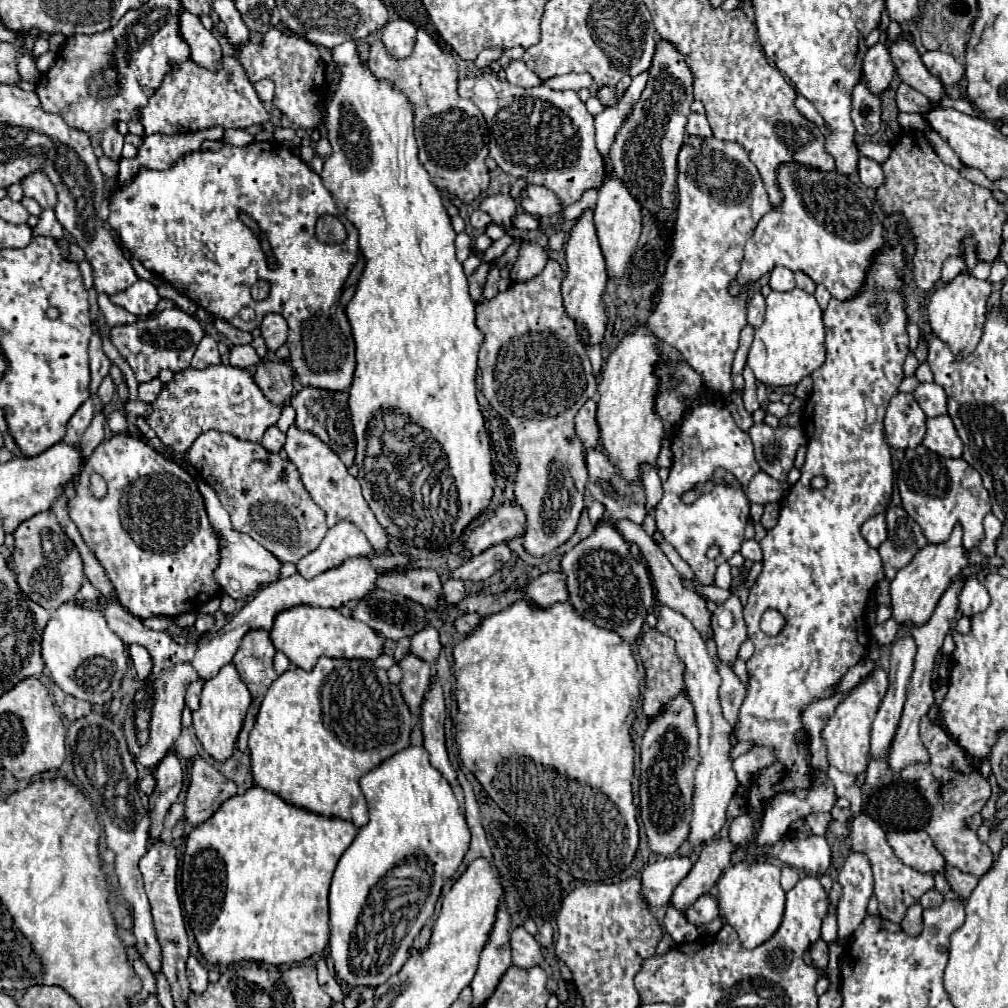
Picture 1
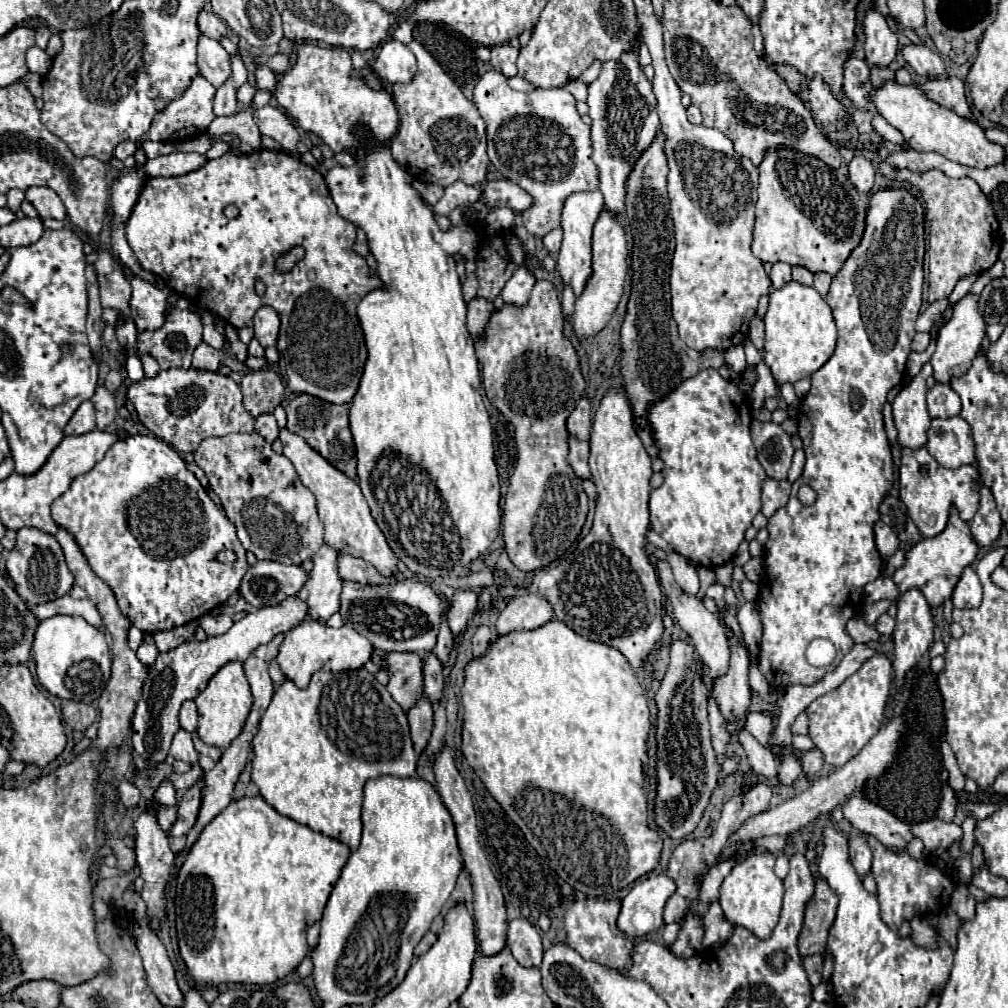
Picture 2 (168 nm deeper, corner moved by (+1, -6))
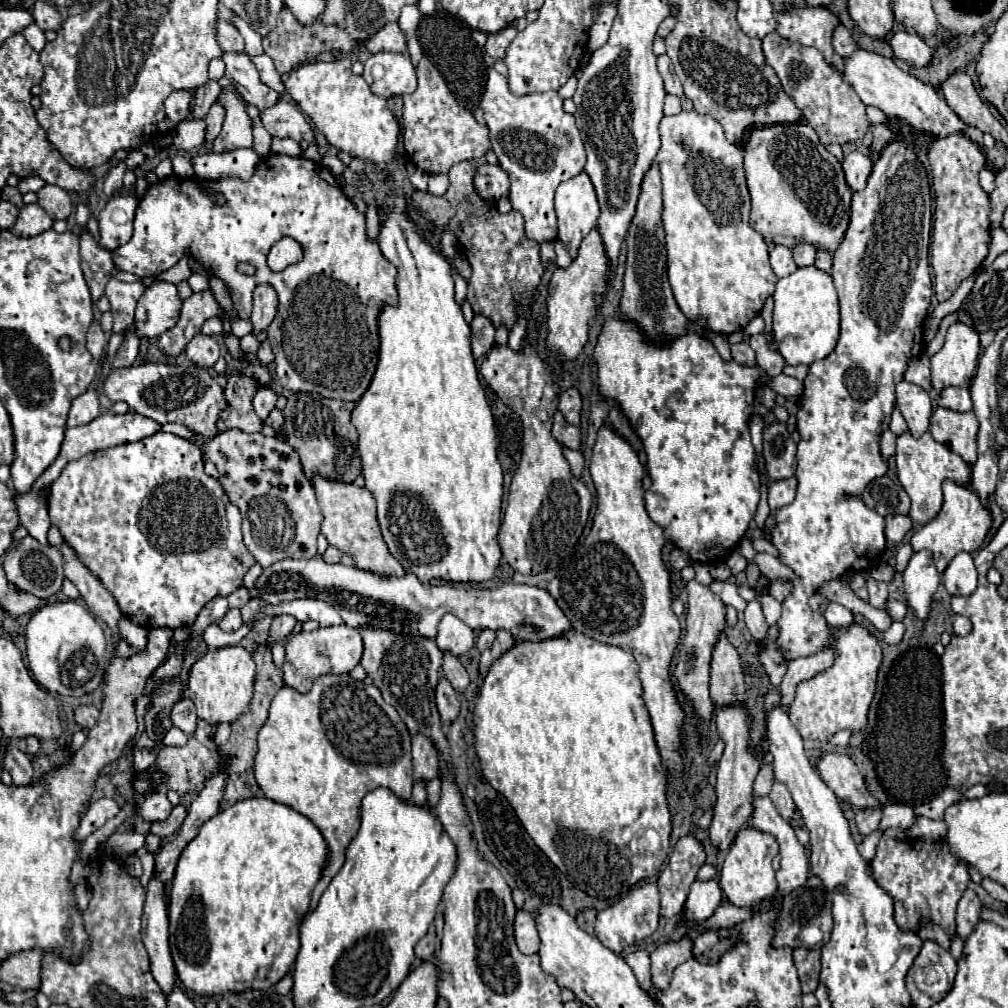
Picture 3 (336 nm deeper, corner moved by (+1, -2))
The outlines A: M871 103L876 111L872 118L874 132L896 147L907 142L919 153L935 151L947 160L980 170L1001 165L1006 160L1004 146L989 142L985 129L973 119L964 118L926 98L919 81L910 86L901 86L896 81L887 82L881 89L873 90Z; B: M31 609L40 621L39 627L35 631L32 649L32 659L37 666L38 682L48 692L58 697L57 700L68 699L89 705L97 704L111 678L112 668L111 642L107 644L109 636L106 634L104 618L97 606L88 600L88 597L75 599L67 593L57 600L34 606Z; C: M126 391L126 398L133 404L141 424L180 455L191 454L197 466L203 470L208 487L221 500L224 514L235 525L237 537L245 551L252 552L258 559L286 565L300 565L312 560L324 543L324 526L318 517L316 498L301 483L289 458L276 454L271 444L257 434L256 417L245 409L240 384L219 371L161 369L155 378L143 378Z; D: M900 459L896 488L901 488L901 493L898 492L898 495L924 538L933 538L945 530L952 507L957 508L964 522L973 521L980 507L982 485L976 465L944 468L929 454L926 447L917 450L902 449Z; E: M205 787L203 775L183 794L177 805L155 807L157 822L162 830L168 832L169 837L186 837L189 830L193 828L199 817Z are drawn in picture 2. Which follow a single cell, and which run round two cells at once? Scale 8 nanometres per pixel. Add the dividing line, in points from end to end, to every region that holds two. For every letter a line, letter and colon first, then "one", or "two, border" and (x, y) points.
A: two, border (876, 113), (896, 127), (906, 141)
B: two, border (39, 620), (58, 614), (79, 616), (90, 625), (97, 627), (105, 633)
C: two, border (255, 431), (250, 433), (238, 431), (220, 436), (205, 437), (191, 454)
D: one
E: two, border (176, 805), (177, 816), (168, 832)

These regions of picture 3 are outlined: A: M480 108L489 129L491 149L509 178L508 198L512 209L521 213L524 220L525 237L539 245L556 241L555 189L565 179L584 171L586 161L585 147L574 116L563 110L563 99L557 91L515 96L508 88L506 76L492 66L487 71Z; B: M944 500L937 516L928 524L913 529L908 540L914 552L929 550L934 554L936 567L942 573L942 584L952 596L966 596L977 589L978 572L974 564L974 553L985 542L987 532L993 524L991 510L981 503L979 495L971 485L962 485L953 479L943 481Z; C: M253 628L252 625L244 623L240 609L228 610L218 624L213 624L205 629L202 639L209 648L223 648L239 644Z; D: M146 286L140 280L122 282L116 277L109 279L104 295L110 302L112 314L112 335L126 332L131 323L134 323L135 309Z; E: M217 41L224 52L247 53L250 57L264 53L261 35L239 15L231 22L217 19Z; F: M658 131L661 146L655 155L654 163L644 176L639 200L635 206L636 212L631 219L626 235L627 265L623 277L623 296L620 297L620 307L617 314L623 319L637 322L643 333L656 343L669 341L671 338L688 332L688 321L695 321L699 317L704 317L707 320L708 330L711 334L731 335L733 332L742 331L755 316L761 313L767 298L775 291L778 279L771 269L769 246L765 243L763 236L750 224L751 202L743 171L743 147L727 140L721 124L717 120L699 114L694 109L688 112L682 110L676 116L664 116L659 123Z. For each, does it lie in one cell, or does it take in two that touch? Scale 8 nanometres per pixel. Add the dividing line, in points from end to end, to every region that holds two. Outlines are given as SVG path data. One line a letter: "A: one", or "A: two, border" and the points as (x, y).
A: one
B: two, border (972, 554), (968, 551), (960, 551), (948, 563), (942, 573)
C: two, border (243, 622), (235, 631), (225, 631), (218, 624)
D: one
E: two, border (231, 22), (243, 39), (245, 52)
F: two, border (654, 163), (661, 181), (660, 222), (664, 234), (666, 275), (676, 304), (688, 320)

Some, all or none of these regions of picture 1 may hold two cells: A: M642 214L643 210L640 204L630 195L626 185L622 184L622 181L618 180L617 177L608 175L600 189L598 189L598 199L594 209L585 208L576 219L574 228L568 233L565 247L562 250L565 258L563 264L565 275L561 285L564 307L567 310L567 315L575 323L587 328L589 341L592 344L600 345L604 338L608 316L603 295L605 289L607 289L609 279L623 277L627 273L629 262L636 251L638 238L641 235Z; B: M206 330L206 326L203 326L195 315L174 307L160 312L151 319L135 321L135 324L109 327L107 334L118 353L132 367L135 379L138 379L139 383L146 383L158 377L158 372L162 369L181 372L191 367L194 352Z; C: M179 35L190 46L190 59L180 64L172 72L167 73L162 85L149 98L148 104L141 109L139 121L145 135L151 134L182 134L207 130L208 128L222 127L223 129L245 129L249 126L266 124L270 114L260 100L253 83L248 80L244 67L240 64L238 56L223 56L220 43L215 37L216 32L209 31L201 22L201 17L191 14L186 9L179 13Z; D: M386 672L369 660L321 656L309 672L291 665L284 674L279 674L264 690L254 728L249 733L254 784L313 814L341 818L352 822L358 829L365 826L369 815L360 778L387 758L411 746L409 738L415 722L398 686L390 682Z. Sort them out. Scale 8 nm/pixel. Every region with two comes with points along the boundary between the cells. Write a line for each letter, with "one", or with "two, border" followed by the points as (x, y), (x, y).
A: two, border (593, 209), (594, 228), (605, 262), (605, 270), (609, 278)
B: one
C: two, border (223, 56), (219, 68), (213, 71), (202, 67), (190, 59)
D: one

